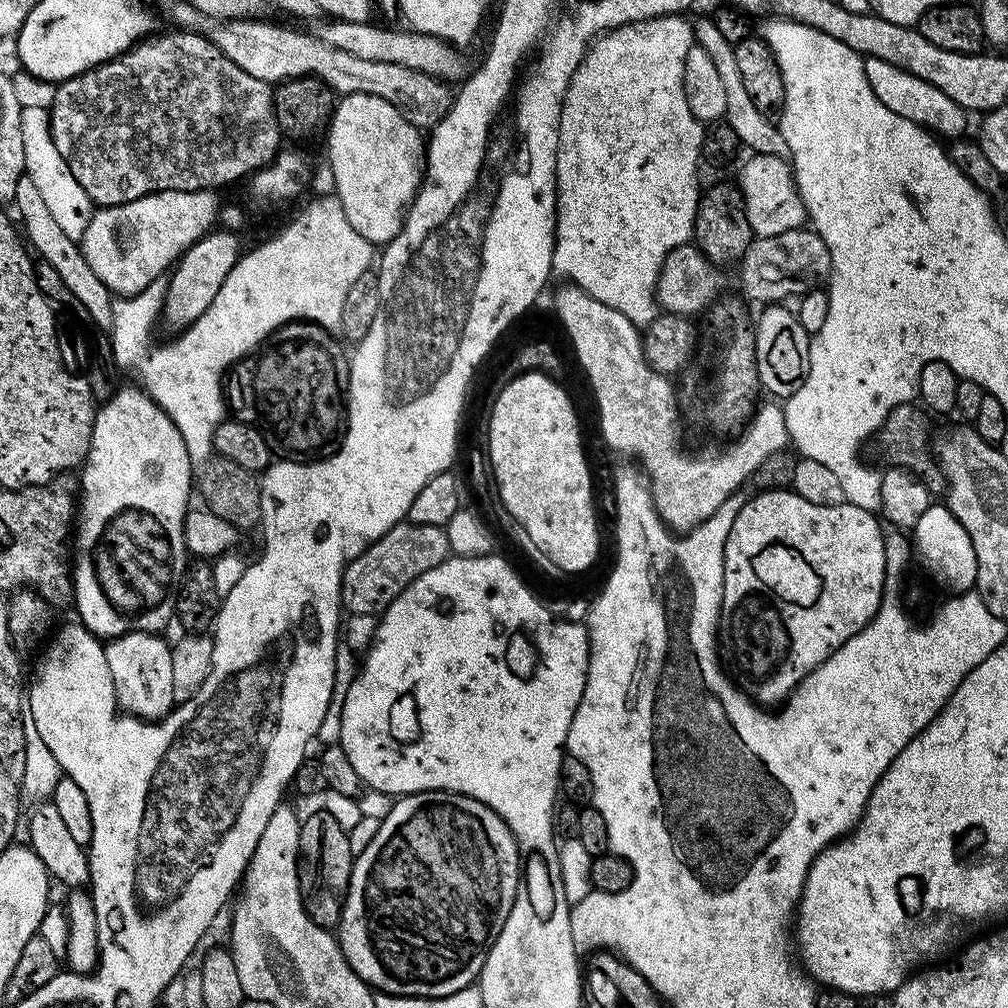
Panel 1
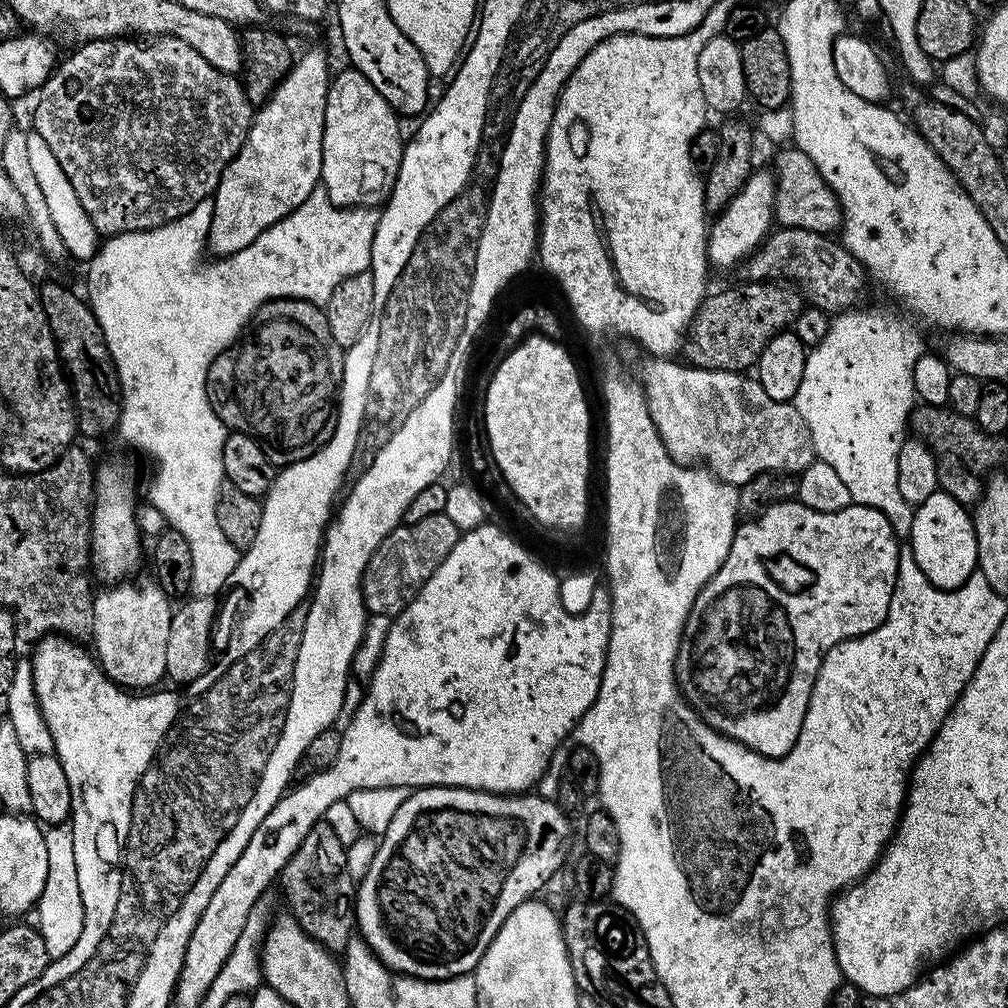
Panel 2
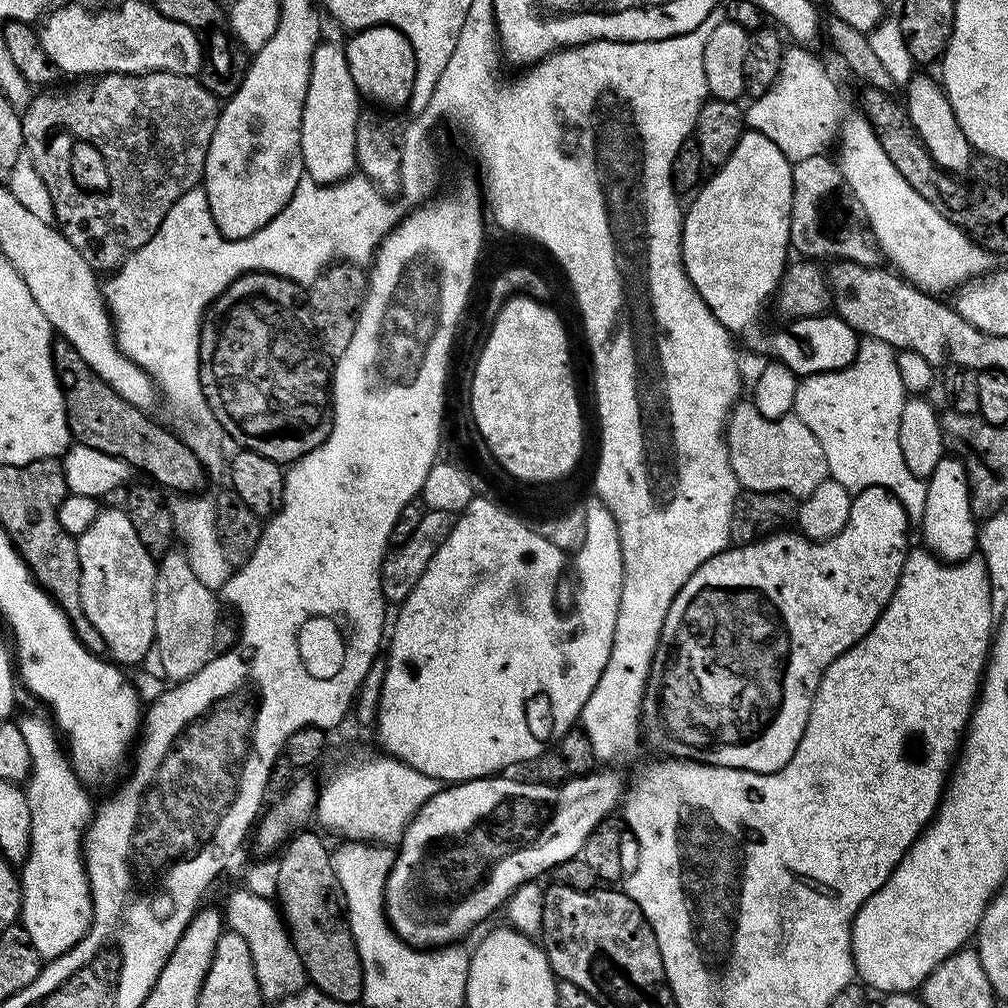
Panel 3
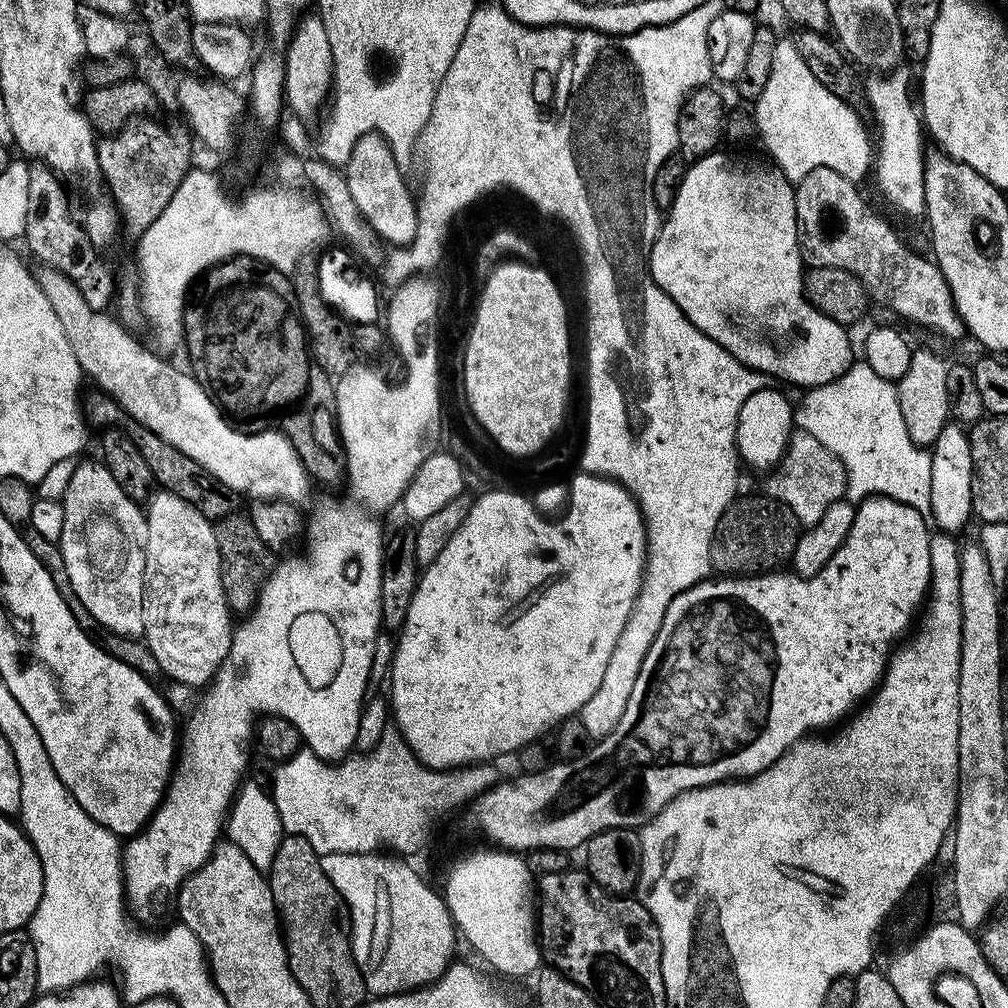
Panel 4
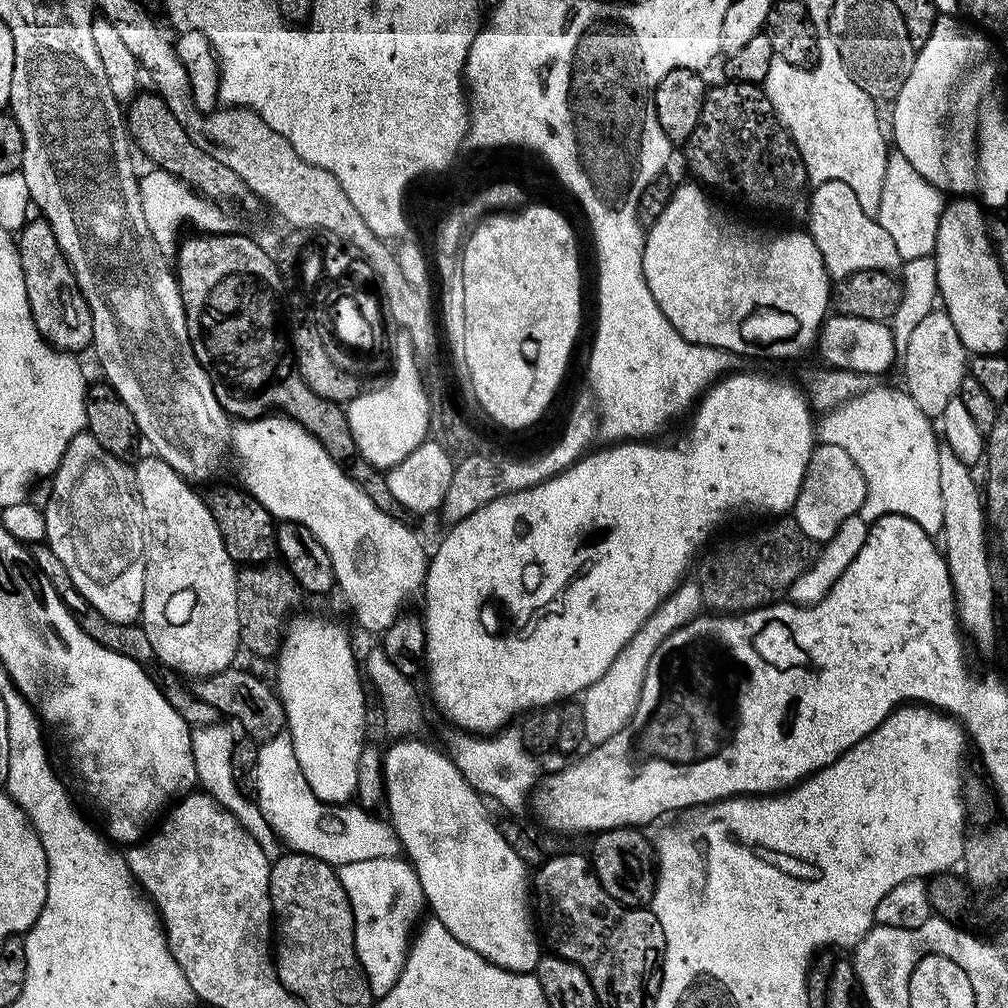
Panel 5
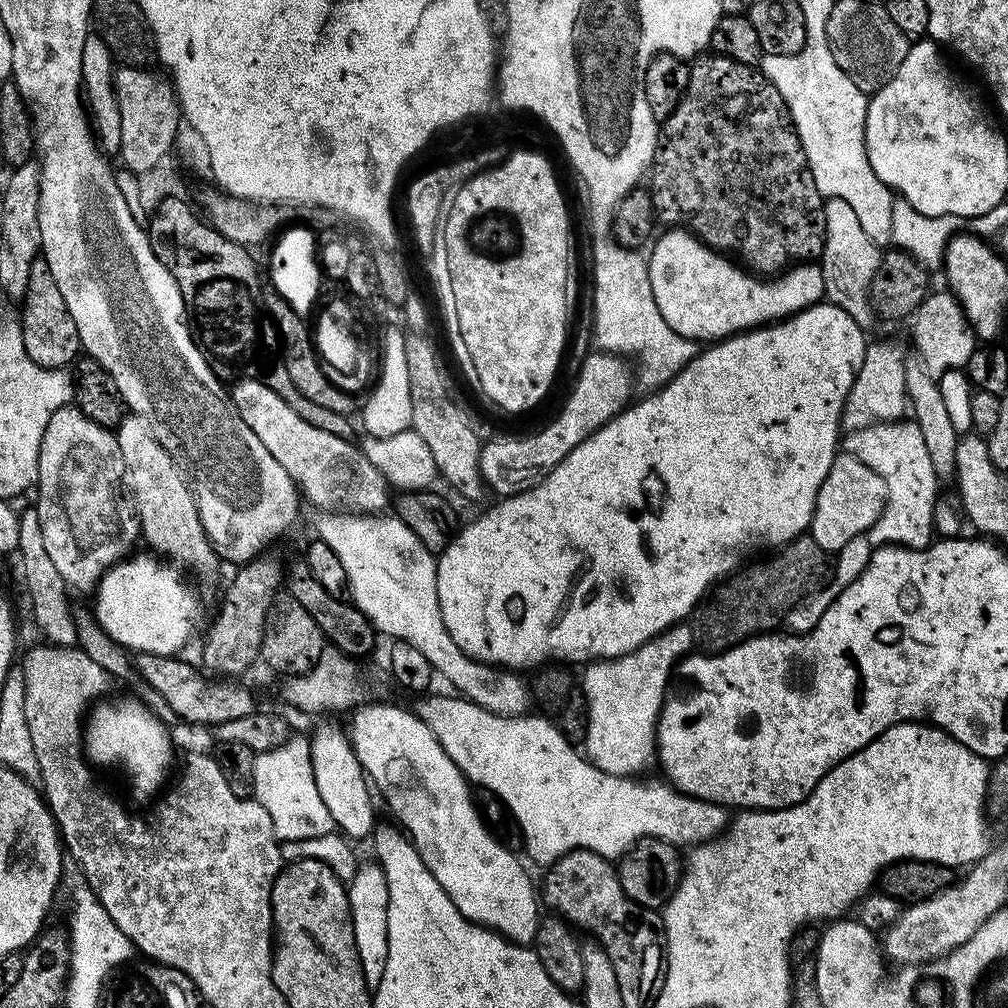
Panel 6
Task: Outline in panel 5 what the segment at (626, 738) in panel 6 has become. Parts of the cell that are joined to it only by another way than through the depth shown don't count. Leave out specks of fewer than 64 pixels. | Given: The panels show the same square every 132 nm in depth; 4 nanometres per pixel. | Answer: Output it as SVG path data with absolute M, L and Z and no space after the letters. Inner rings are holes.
M688 578L668 595L664 601L656 607L654 614L642 622L642 630L622 646L618 658L610 662L610 670L598 678L598 682L591 684L582 694L585 728L616 728L622 730L626 722L626 714L631 714L638 706L638 698L642 694L642 682L646 678L646 670L650 666L650 658L658 654L658 646L674 630L686 626L696 616L701 615L705 607L702 598L702 590L695 579Z

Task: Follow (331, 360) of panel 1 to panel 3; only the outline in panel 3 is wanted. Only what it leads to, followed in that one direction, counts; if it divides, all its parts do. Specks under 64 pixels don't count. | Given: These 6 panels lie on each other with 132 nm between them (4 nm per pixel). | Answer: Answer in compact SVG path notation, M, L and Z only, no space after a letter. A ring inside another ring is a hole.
M247 272L245 276L238 277L209 306L208 311L204 313L204 322L200 326L200 385L202 386L202 394L208 403L208 409L211 410L219 431L225 437L228 435L234 443L240 444L236 446L241 449L262 454L281 466L290 466L296 460L310 454L310 450L322 446L322 442L326 442L326 438L332 432L332 378L330 368L329 365L324 365L325 353L312 330L312 313L301 301L300 304L296 301L295 292L298 292L298 286L293 280L287 280L269 272Z

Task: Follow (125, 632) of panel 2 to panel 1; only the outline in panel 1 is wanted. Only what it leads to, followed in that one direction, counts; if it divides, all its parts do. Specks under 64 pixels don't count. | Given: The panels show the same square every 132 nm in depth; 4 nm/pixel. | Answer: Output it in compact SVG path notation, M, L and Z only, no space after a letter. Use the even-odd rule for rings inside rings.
M128 632L104 644L104 661L110 666L114 694L121 713L159 722L177 703L174 698L172 644L154 632Z

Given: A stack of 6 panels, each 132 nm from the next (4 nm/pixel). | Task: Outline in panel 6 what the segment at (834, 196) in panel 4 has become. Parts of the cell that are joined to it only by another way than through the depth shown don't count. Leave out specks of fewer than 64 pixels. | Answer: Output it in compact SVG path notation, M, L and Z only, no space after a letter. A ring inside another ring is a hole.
M828 198L824 201L826 214L826 234L824 251L819 257L818 266L824 279L824 295L827 303L840 307L854 318L854 322L863 329L869 327L870 316L869 288L876 273L881 268L881 245L870 242L858 223L858 214L842 198Z

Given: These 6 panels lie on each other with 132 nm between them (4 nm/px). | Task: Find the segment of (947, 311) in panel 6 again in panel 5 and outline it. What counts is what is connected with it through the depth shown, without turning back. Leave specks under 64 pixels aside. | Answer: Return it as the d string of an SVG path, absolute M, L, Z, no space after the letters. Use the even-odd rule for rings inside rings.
M933 310L911 331L910 340L902 352L902 360L903 358L903 391L907 392L910 398L914 398L914 406L918 406L918 410L922 410L922 414L926 414L930 418L939 418L950 400L958 397L959 388L962 386L962 380L970 364L970 353L964 348L958 332L954 328L954 323L944 310Z

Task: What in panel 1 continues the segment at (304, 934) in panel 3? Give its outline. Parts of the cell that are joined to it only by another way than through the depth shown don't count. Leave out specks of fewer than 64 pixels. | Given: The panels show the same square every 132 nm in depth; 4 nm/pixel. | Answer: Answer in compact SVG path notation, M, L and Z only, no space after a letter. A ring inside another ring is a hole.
M319 810L303 817L300 826L300 857L296 863L298 886L302 894L302 906L306 914L318 922L318 926L332 930L339 925L350 886L353 859L348 830L343 829L330 813Z

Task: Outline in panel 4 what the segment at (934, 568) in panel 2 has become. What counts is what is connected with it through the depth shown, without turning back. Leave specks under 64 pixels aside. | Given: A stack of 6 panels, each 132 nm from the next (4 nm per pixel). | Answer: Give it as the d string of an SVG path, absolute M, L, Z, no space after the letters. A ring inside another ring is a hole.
M949 422L938 434L931 451L931 519L941 531L958 534L972 518L973 454L967 431Z

